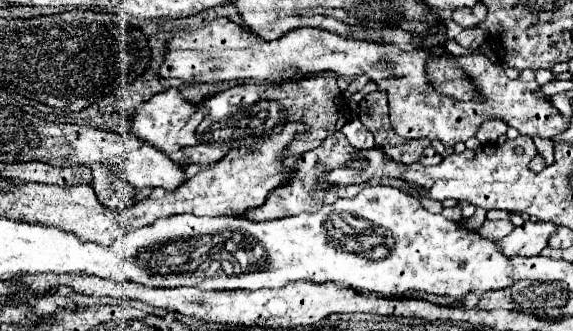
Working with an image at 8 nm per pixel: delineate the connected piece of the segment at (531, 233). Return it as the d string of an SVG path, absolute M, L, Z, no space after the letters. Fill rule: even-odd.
M525 222L515 228L501 242L495 242L497 248L507 256L537 256L549 244L549 238L555 234L557 226L553 222Z

